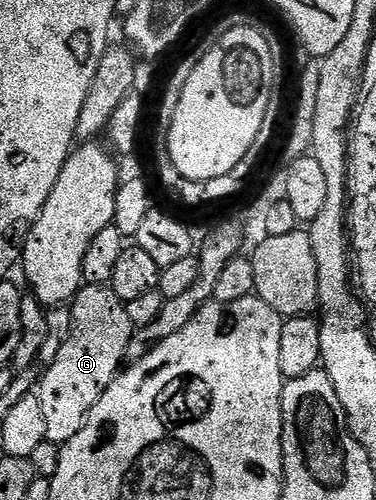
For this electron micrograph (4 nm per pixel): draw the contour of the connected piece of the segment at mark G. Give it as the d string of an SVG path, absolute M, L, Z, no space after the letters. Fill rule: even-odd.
M85 284L76 299L71 301L70 307L72 309L70 338L66 338L62 350L58 350L58 358L54 358L54 362L43 369L44 376L42 372L38 380L38 395L46 417L46 440L61 446L70 442L70 438L74 438L74 434L78 434L78 430L86 426L86 418L90 410L94 410L98 398L102 398L104 391L112 385L112 381L121 371L134 335L128 309L110 286Z

